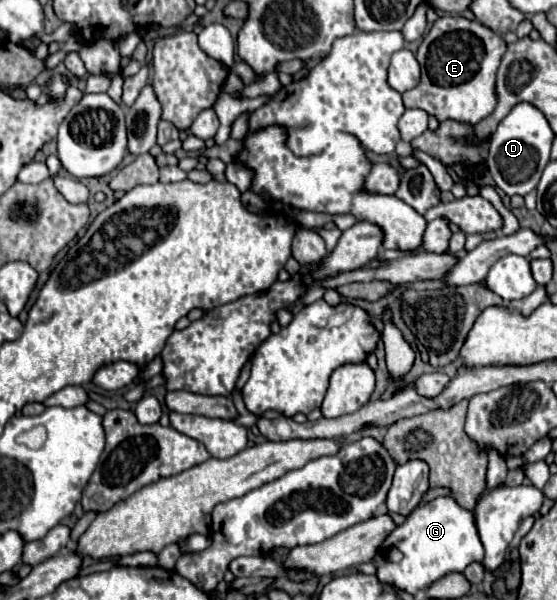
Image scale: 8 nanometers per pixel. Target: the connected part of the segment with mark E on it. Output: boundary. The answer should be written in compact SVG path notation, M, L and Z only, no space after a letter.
M439 17L415 53L421 65L421 81L403 93L405 107L419 107L441 121L455 119L477 125L495 109L495 73L503 53L505 41L485 25L479 25L479 21Z

